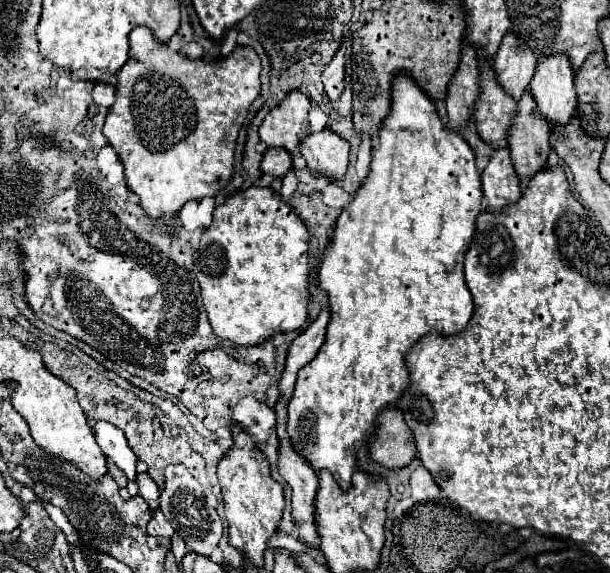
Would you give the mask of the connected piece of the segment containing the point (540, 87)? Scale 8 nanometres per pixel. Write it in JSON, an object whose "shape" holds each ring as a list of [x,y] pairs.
{"shape":[[[563,55],[541,57],[537,61],[529,89],[535,99],[535,113],[551,125],[565,125],[575,113],[577,95],[573,75],[575,71]]]}

